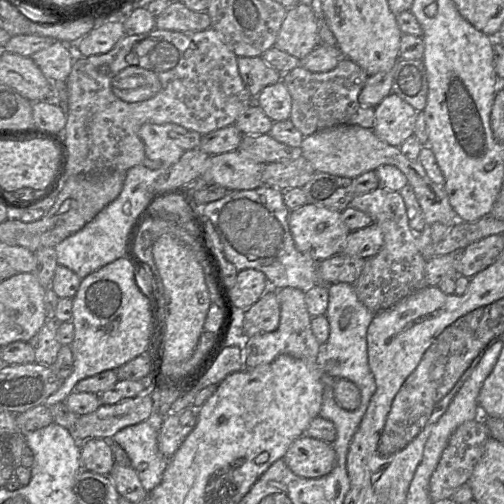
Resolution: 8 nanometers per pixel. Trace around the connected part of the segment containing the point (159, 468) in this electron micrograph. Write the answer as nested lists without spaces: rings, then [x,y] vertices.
[[[147,420],[123,428],[112,437],[128,454],[147,492],[161,482],[169,460],[158,448],[157,435],[158,424]]]

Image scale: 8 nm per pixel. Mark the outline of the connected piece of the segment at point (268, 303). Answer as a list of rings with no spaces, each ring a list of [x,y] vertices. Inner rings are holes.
[[[269,289],[252,306],[245,310],[243,332],[251,337],[256,334],[275,331],[280,321],[280,304],[277,290]]]

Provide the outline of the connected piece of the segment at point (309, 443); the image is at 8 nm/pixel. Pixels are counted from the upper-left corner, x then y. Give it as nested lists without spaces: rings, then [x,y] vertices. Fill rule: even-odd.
[[[304,434],[293,441],[283,460],[300,477],[320,478],[332,471],[337,455],[331,443]]]

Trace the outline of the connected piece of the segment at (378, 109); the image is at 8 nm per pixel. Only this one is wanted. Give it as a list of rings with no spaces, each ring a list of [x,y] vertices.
[[[390,93],[375,107],[374,134],[392,146],[399,147],[410,136],[418,112],[395,93]]]

